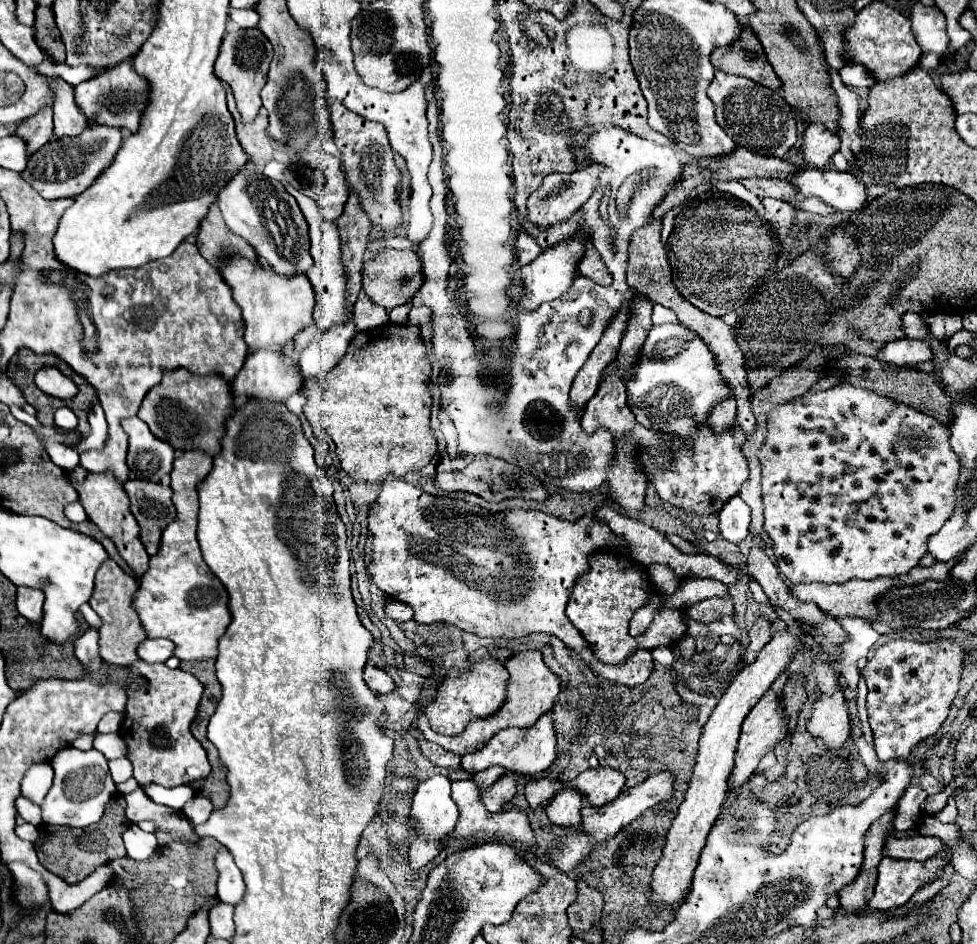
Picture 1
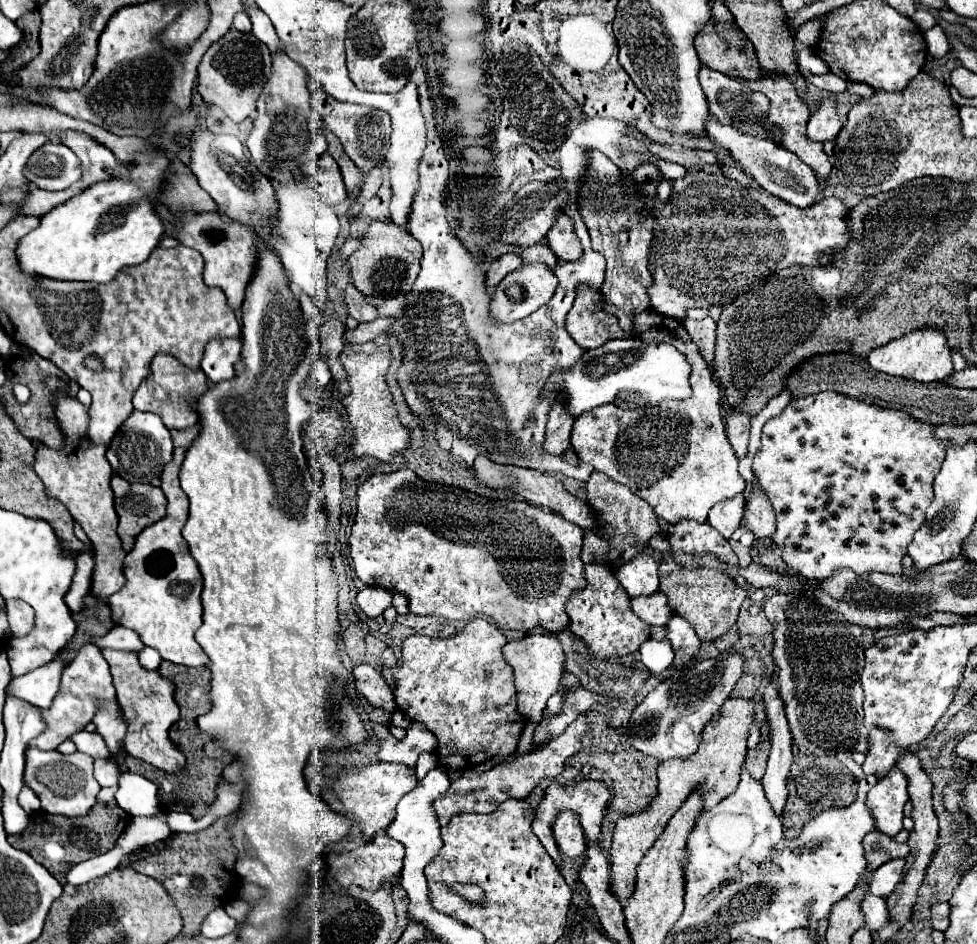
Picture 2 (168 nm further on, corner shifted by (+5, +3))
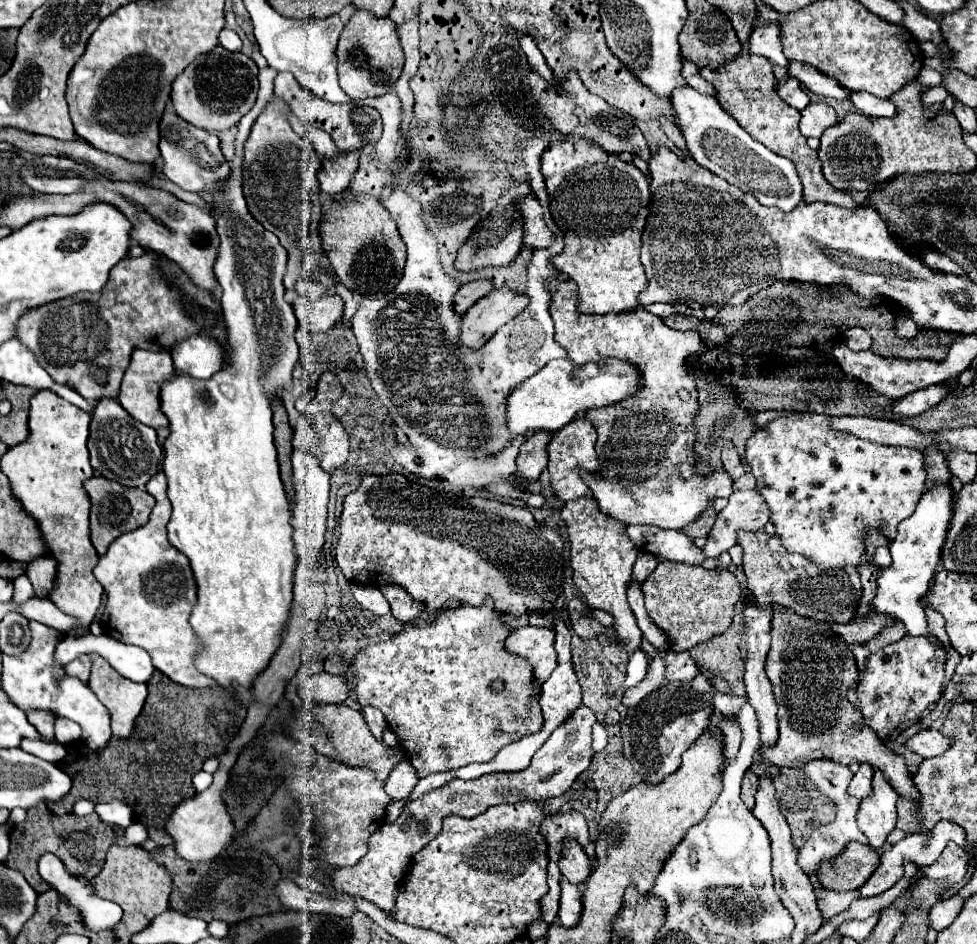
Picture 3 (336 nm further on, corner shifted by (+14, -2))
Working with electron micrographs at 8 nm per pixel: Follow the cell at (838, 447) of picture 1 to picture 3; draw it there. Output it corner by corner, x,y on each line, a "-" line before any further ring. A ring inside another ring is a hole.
798,413
798,415
782,415
774,421
770,421
764,429
756,429
754,435
746,443
746,461
752,469
752,475
758,481
758,491
764,497
764,501
770,507
770,521
774,523
776,535
780,537
782,545
786,547
788,553
800,553
812,563
816,563
820,569
830,569
830,567
860,567
860,565
870,565
874,563
876,549
880,545
892,543
896,537
896,527
900,521
908,519
912,511
916,509
920,495
924,493
926,487
926,469
924,469
924,455
920,451
908,449
908,447
886,447
886,445
876,445
868,443
866,439
856,439
856,435
848,433
838,433
838,431
828,431
828,417
818,415
818,413

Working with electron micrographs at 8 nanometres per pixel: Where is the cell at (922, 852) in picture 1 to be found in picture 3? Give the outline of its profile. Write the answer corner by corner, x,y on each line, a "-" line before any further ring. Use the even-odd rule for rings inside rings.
848,843
844,853
832,861
820,865
820,883
834,891
850,891
864,885
872,871
880,865
880,853
862,843

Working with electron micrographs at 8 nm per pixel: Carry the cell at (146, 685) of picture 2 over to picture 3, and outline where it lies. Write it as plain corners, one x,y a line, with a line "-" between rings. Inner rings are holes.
90,655
90,659
92,659
92,675
90,675
88,687
108,707
108,711
112,715
112,733
114,733
114,737
116,739
128,739
134,733
136,719
144,709
144,701
148,697
148,687
146,687
146,683
134,683
134,681
122,677
100,655

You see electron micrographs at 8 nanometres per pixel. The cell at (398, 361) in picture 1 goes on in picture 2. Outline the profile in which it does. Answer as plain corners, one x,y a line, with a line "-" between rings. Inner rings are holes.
373,342
363,346
347,346
341,354
341,362
349,374
351,394
347,398
337,398
347,412
347,420
353,432
353,452
357,456
375,456
381,462
391,462
395,452
401,452
409,446
409,430
399,422
397,410
391,398
391,392
385,382
385,372
391,364
389,344
381,344
381,348

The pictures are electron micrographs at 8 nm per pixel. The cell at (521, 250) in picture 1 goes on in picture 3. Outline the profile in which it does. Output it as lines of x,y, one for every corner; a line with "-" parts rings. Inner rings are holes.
476,279
476,281
470,281
470,283
462,285
460,291
456,293
456,299
454,299
456,313
464,315
480,297
488,295
492,289
494,289
492,283
488,283
486,279

